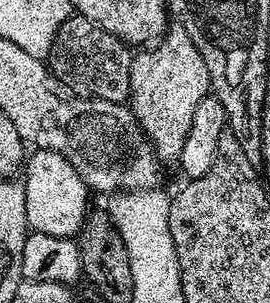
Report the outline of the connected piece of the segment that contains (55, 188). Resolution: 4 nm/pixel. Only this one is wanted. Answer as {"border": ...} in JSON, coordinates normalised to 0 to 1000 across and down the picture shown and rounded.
{"border":[[[119,498],[93,541],[93,604],[104,756],[152,772],[289,782],[330,696],[330,677],[322,677],[330,624],[270,545],[207,502]]]}

